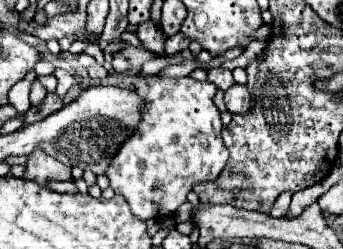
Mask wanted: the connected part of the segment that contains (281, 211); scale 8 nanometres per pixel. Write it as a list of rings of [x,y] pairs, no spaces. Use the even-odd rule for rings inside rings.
[[[283,191],[283,193],[275,199],[275,203],[273,203],[273,207],[271,207],[273,217],[281,217],[281,215],[285,215],[285,213],[287,213],[289,203],[291,203],[291,197],[293,197],[293,193],[291,193],[291,191]]]

